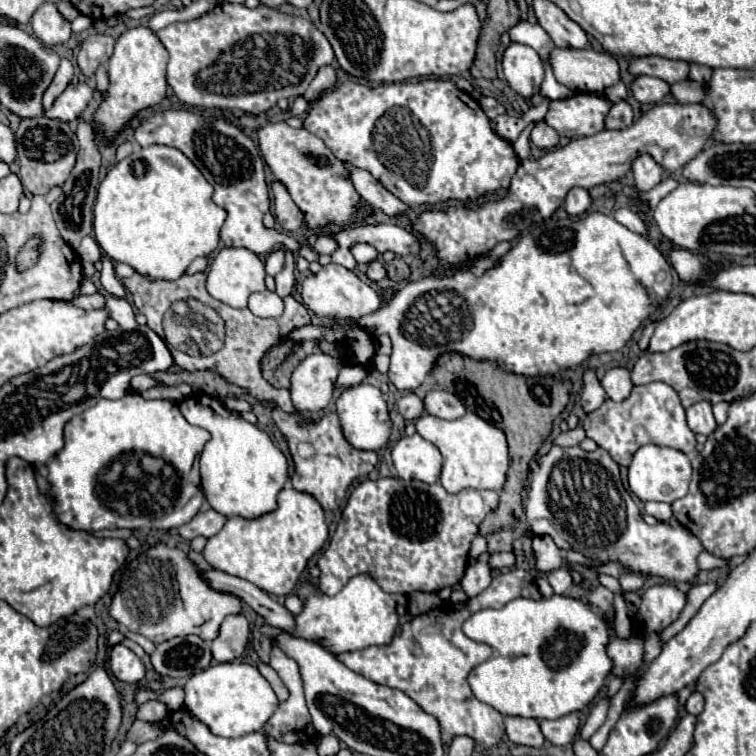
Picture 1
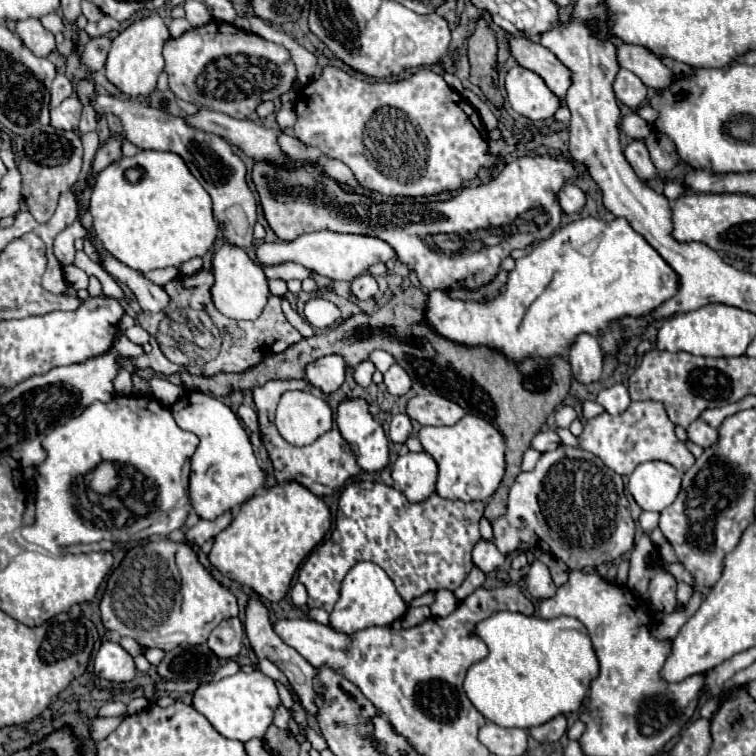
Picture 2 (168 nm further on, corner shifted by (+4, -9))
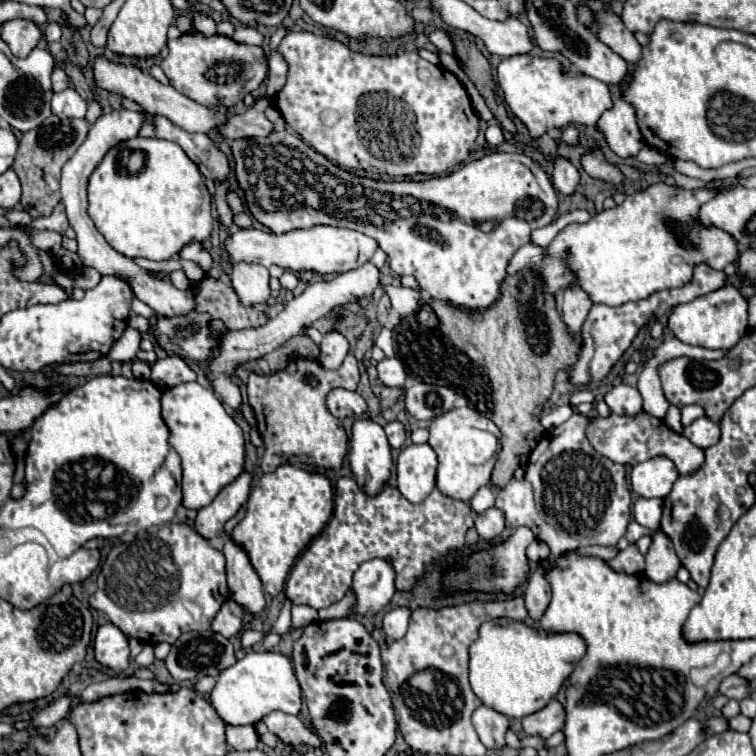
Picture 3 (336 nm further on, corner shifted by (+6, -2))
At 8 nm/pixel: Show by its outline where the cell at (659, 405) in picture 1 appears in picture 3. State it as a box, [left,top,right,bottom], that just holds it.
[587,413,705,475]

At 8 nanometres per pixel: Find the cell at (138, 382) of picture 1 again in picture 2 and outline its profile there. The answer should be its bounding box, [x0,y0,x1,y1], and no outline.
[113,370,133,394]

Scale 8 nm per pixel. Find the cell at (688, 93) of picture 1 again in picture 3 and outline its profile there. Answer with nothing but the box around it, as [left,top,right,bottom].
[597,99,645,157]

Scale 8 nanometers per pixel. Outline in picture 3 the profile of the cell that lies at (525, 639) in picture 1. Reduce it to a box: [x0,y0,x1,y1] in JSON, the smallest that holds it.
[469,619,585,717]

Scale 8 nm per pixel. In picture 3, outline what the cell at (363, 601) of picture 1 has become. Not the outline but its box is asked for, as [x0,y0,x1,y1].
[353,559,395,615]

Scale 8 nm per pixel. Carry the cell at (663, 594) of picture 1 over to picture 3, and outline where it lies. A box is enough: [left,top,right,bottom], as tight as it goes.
[645,529,681,583]

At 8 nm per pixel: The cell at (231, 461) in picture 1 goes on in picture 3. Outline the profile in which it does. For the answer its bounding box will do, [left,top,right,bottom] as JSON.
[161,381,243,509]

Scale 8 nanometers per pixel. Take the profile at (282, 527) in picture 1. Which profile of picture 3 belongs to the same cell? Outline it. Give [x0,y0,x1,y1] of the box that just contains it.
[233,465,333,595]

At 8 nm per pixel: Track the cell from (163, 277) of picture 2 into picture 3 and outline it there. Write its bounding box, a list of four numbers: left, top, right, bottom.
[181,243,213,276]

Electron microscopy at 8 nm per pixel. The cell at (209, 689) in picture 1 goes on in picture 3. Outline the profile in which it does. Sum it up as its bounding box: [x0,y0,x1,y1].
[211,651,301,725]

